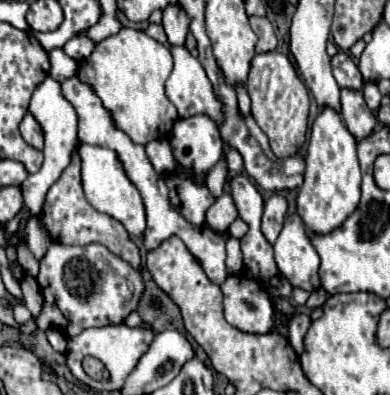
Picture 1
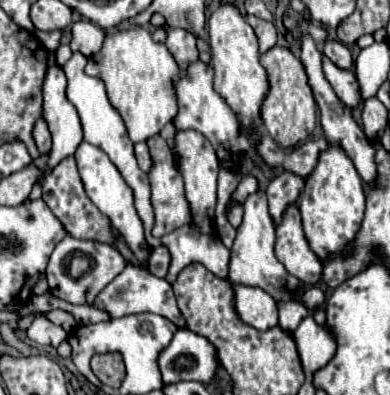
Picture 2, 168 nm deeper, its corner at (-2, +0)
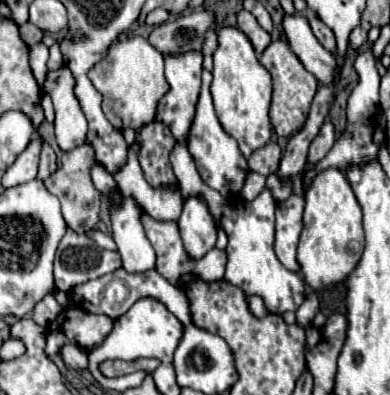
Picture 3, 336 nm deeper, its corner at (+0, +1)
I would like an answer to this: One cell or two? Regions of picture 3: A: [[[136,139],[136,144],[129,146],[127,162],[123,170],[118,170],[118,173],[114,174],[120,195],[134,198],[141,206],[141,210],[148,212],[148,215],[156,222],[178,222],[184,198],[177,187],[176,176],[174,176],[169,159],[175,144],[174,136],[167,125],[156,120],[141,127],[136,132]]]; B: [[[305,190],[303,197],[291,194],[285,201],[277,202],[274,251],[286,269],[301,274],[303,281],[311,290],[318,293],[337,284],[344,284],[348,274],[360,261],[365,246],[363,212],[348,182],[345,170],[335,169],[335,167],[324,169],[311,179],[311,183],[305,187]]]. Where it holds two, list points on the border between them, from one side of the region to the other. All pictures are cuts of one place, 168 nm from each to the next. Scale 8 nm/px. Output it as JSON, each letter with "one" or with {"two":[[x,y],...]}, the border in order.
{"A":{"two":[[137,142],[140,143],[139,165],[145,178],[154,186],[176,185]]},"B":{"two":[[303,196],[302,230],[299,234],[296,248],[299,273]]}}

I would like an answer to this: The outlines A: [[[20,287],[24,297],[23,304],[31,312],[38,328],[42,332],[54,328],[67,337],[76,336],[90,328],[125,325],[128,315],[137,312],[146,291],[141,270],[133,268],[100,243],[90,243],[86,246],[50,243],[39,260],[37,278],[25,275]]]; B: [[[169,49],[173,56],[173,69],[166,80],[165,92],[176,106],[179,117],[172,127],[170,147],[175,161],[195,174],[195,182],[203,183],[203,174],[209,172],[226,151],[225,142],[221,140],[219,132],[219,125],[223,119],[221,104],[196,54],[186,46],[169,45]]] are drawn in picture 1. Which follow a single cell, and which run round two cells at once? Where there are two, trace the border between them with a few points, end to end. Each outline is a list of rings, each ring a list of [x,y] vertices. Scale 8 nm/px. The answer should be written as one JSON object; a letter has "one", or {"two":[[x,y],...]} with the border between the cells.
{"A":{"two":[[36,279],[41,291],[42,302],[39,314],[34,318]]},"B":{"two":[[179,119],[198,113],[205,113],[218,125]]}}

